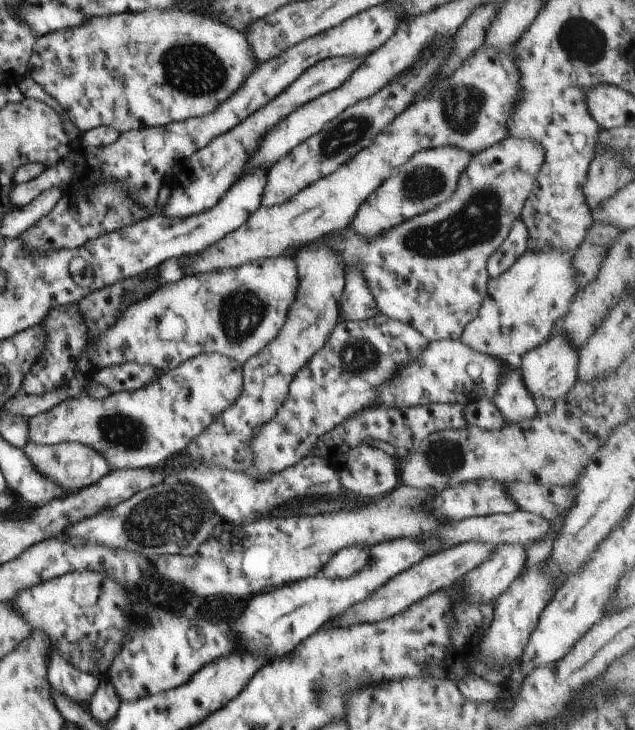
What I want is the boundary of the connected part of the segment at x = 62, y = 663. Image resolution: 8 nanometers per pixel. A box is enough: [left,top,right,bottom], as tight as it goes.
[47,652,99,706]

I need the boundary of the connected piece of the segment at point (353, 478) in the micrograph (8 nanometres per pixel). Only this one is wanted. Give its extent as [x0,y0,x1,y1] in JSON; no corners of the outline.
[334,445,399,499]

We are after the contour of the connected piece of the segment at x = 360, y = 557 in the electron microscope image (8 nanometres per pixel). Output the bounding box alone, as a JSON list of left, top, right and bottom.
[321,546,371,578]

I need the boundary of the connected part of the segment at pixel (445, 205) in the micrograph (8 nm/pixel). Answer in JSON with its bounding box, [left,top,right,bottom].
[303,136,543,341]

